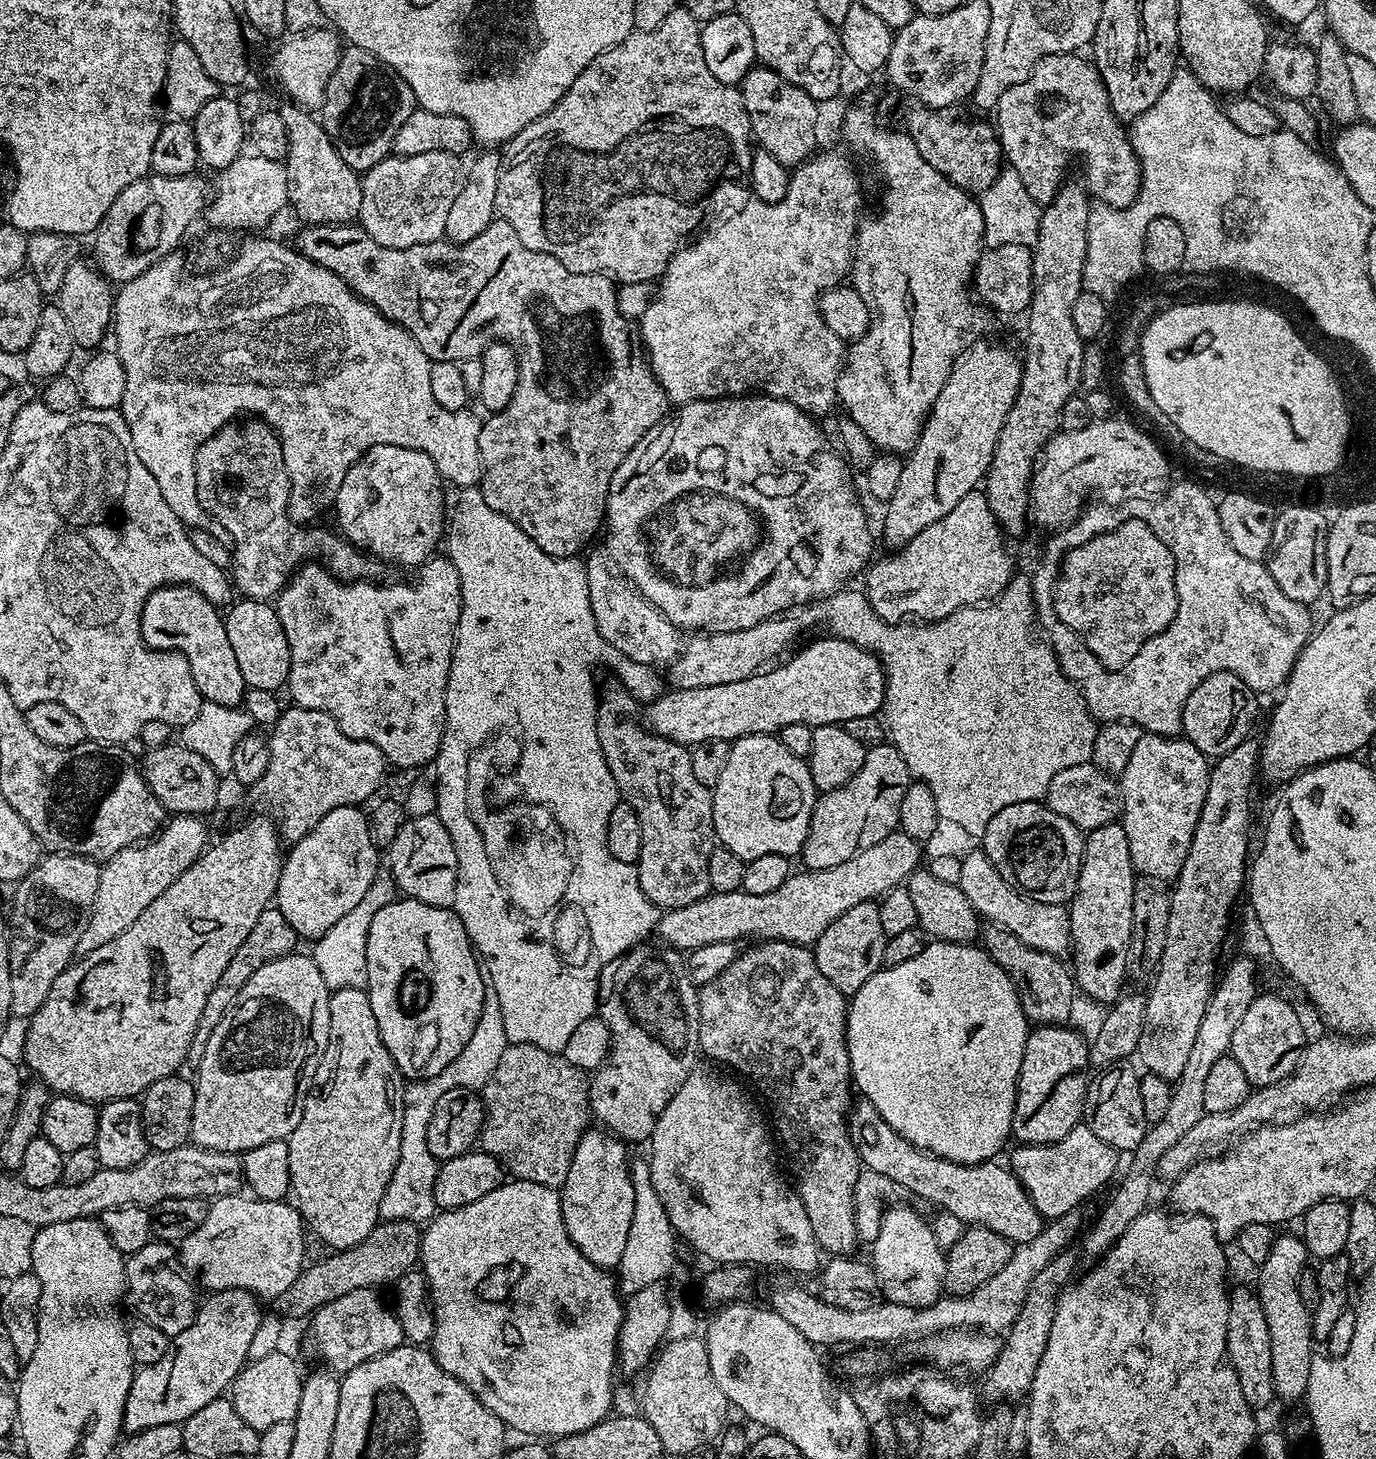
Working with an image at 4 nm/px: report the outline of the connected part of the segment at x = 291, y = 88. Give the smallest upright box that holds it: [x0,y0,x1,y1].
[272,26,341,110]

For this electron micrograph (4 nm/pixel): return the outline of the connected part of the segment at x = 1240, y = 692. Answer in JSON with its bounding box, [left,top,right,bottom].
[1182,672,1257,758]

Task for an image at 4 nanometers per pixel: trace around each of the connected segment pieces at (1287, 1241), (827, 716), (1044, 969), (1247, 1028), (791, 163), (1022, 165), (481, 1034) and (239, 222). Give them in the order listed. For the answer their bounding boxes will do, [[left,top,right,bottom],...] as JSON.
[[1258,1235,1312,1404],[647,639,884,746],[982,922,1078,1026],[1230,994,1305,1088],[738,66,820,170],[994,54,1140,208],[381,977,508,1226],[204,152,289,228]]

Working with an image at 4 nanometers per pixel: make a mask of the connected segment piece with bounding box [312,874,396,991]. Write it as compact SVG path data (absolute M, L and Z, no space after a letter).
M380 875L366 890L365 897L350 910L345 917L340 918L317 940L313 945L312 957L318 970L321 971L322 980L326 982L331 991L344 988L364 988L368 982L366 974L366 939L378 910L388 905L396 898L396 887L391 877Z

